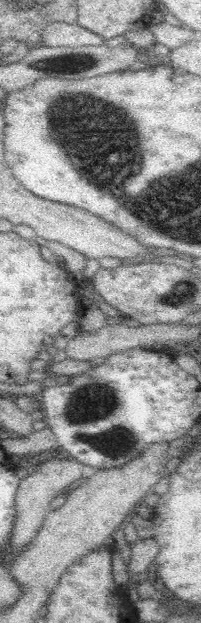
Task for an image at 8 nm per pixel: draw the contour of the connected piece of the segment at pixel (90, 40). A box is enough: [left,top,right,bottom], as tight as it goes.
[41,22,104,47]

